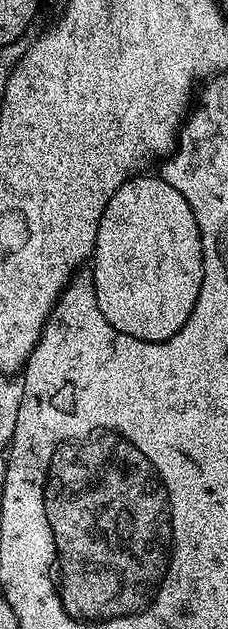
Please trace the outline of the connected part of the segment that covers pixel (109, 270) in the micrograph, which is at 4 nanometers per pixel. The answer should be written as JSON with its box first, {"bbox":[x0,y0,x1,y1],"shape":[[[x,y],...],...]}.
{"bbox":[92,175,206,341],"shape":[[[135,175],[129,181],[125,181],[112,195],[112,199],[108,199],[108,203],[104,207],[104,215],[100,215],[100,227],[96,231],[96,247],[92,258],[94,302],[100,307],[100,315],[104,319],[108,319],[108,323],[112,327],[116,327],[118,333],[132,335],[136,341],[166,341],[172,335],[180,333],[184,323],[188,323],[188,319],[192,315],[192,307],[196,307],[198,302],[202,281],[206,278],[206,263],[202,259],[200,227],[196,215],[192,215],[192,207],[188,203],[188,199],[184,199],[184,195],[180,195],[180,191],[176,191],[176,187],[167,183],[165,176],[146,176],[150,175]]]}

